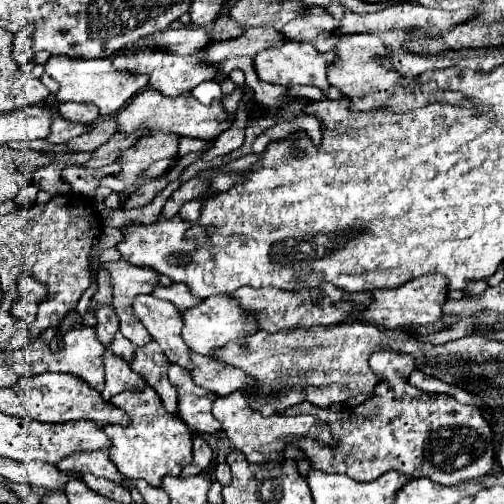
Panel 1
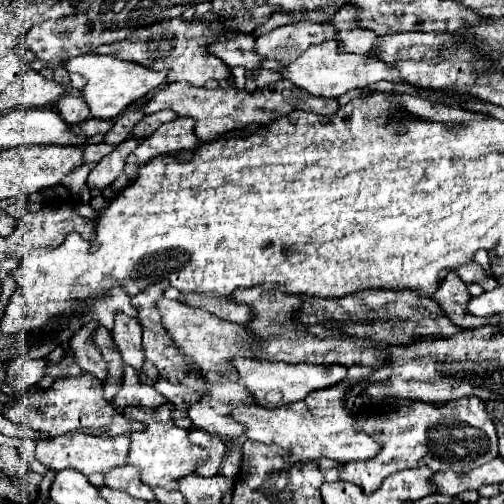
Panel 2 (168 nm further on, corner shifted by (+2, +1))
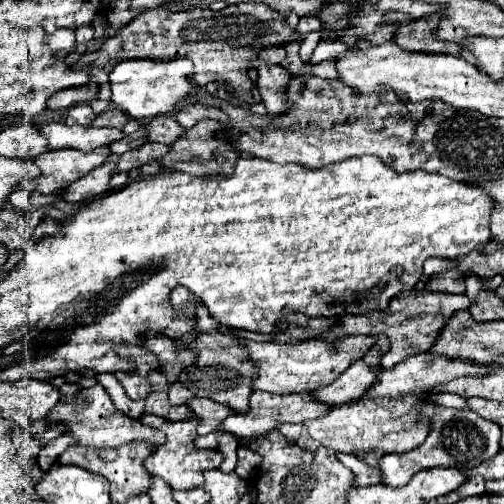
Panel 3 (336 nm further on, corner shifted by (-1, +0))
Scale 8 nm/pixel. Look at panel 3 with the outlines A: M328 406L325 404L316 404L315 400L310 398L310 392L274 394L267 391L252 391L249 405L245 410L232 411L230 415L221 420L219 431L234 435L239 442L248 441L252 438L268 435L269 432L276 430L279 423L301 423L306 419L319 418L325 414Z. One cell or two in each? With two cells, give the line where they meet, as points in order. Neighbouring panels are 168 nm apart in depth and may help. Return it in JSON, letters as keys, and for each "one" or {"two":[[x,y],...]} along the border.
{"A":"one"}

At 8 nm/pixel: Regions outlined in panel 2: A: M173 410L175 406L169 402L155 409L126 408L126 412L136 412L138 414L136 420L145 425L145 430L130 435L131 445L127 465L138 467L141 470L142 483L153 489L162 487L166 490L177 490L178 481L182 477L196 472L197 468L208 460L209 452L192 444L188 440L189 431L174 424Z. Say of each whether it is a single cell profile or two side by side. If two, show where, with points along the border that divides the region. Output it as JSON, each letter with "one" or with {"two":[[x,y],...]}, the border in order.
{"A":"one"}

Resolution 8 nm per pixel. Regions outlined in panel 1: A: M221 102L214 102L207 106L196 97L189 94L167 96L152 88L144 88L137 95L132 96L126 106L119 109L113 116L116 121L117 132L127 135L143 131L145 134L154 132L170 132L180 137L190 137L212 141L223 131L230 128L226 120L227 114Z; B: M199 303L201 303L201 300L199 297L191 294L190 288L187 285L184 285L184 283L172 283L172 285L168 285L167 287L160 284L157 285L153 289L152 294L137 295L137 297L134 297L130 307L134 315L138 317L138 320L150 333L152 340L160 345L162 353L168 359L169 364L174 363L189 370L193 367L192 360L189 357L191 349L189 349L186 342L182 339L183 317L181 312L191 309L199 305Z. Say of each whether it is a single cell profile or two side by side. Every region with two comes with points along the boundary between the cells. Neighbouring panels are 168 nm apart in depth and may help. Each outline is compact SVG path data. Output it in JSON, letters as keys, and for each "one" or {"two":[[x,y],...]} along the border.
{"A":"one","B":{"two":[[151,294],[167,300],[180,312]]}}

